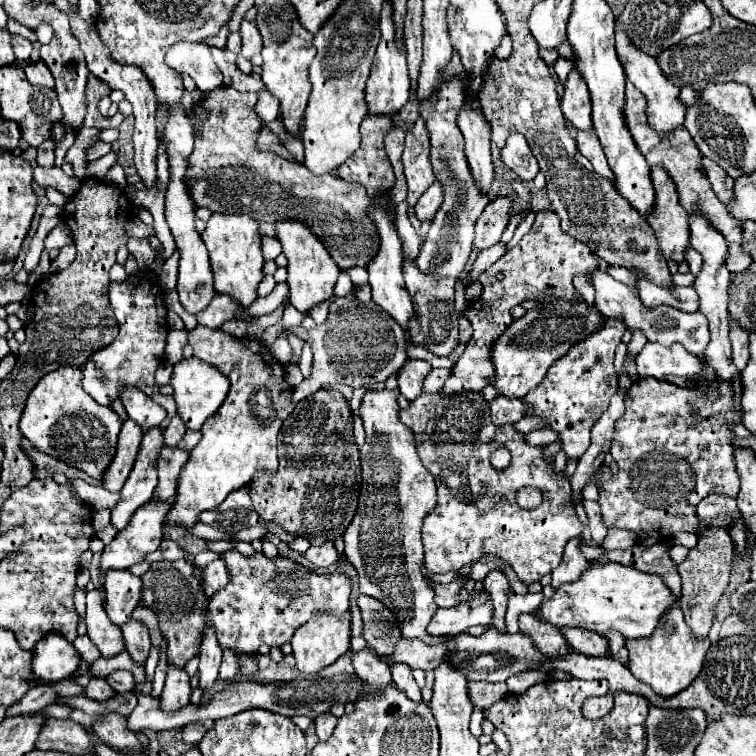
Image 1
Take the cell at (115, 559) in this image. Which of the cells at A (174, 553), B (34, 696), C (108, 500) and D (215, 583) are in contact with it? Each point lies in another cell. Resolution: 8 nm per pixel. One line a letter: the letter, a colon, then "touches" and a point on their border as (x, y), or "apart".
A: touches (155, 550)
B: apart
C: apart
D: apart

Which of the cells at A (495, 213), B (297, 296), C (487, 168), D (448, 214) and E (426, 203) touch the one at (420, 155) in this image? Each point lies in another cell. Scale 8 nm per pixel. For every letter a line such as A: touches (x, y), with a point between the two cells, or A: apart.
A: apart
B: apart
C: apart
D: touches (430, 146)
E: touches (423, 192)

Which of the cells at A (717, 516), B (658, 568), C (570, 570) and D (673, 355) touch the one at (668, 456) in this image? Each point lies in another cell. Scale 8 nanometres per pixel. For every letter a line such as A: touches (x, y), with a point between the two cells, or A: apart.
A: touches (704, 499)
B: touches (651, 544)
C: apart
D: touches (664, 379)

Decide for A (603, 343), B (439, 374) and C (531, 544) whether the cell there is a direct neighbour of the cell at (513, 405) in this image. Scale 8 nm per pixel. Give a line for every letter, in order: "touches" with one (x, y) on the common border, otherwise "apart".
A: touches (528, 404)
B: apart
C: touches (493, 421)

